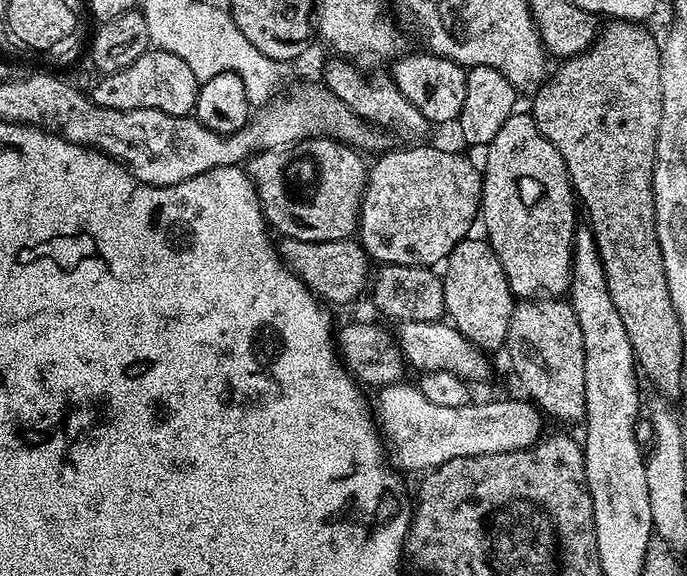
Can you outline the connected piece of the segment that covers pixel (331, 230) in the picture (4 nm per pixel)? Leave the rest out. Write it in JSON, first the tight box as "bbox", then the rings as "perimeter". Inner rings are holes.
{"bbox":[302,138,369,241],"perimeter":[[[331,138],[314,139],[312,153],[320,167],[320,212],[305,212],[302,219],[306,226],[315,229],[318,241],[349,239],[357,231],[358,225],[352,221],[352,216],[360,216],[360,203],[364,197],[364,187],[368,185],[369,169],[364,168],[364,160],[355,147]]]}

